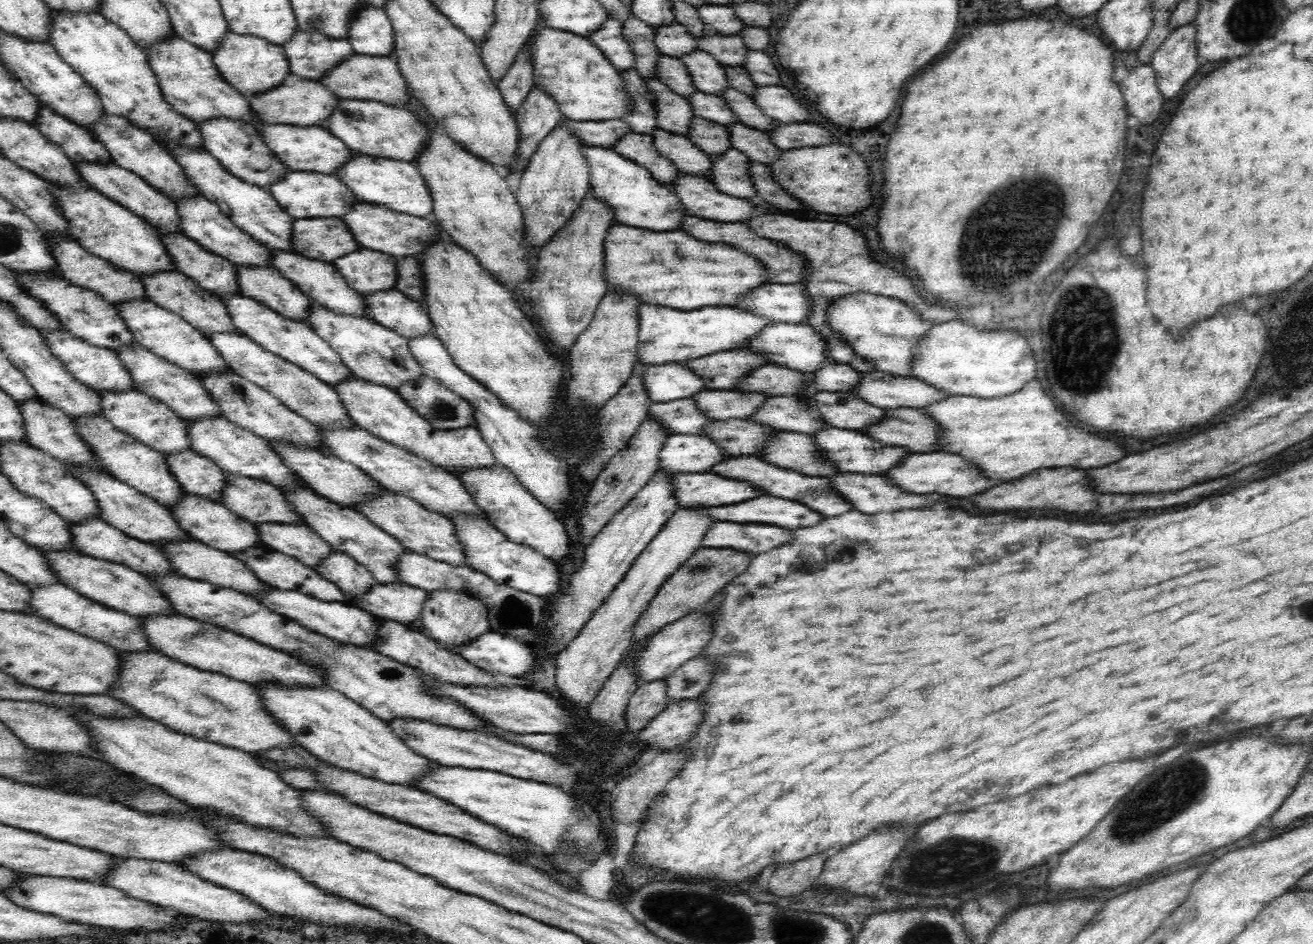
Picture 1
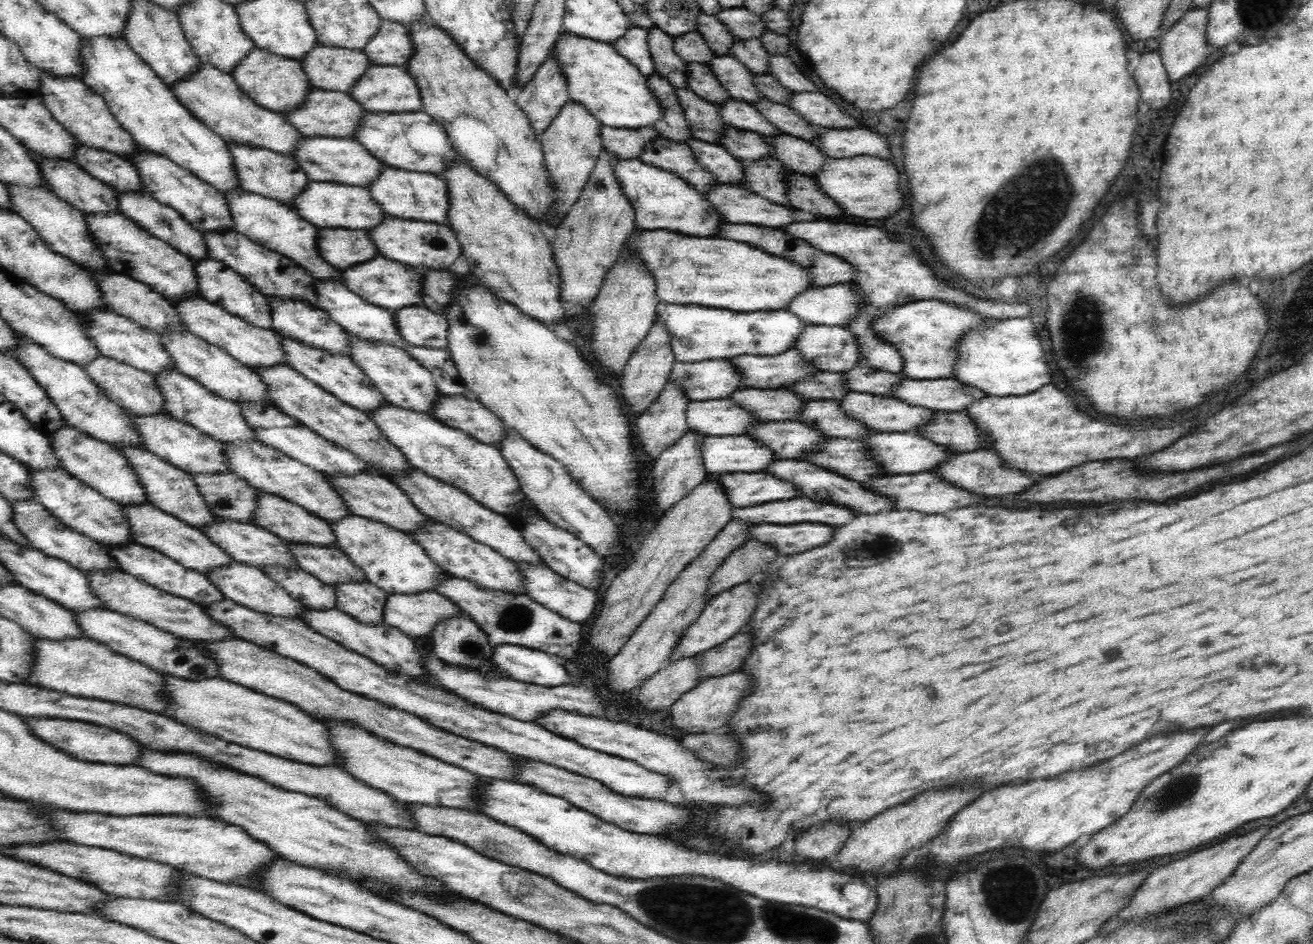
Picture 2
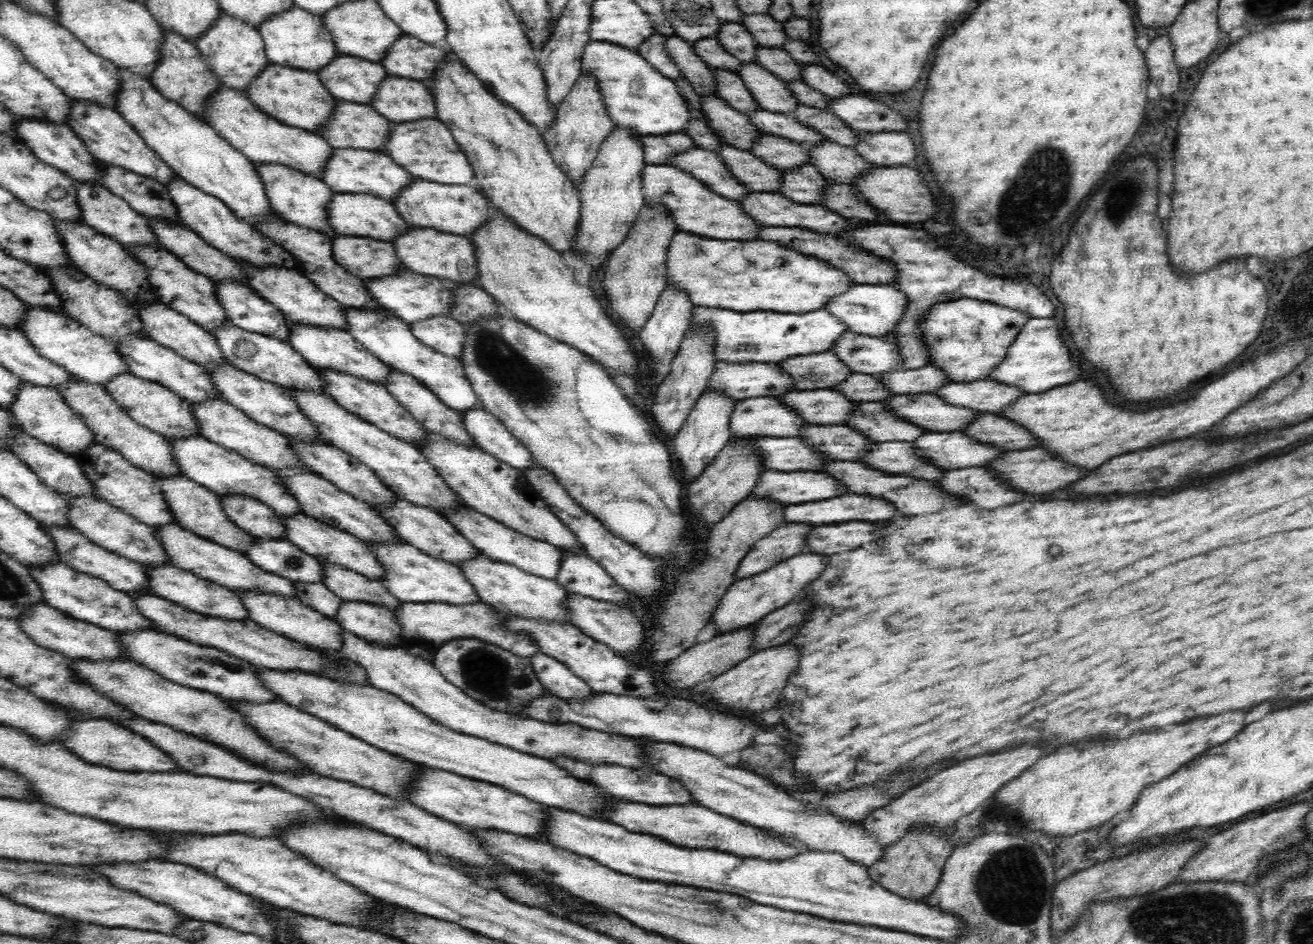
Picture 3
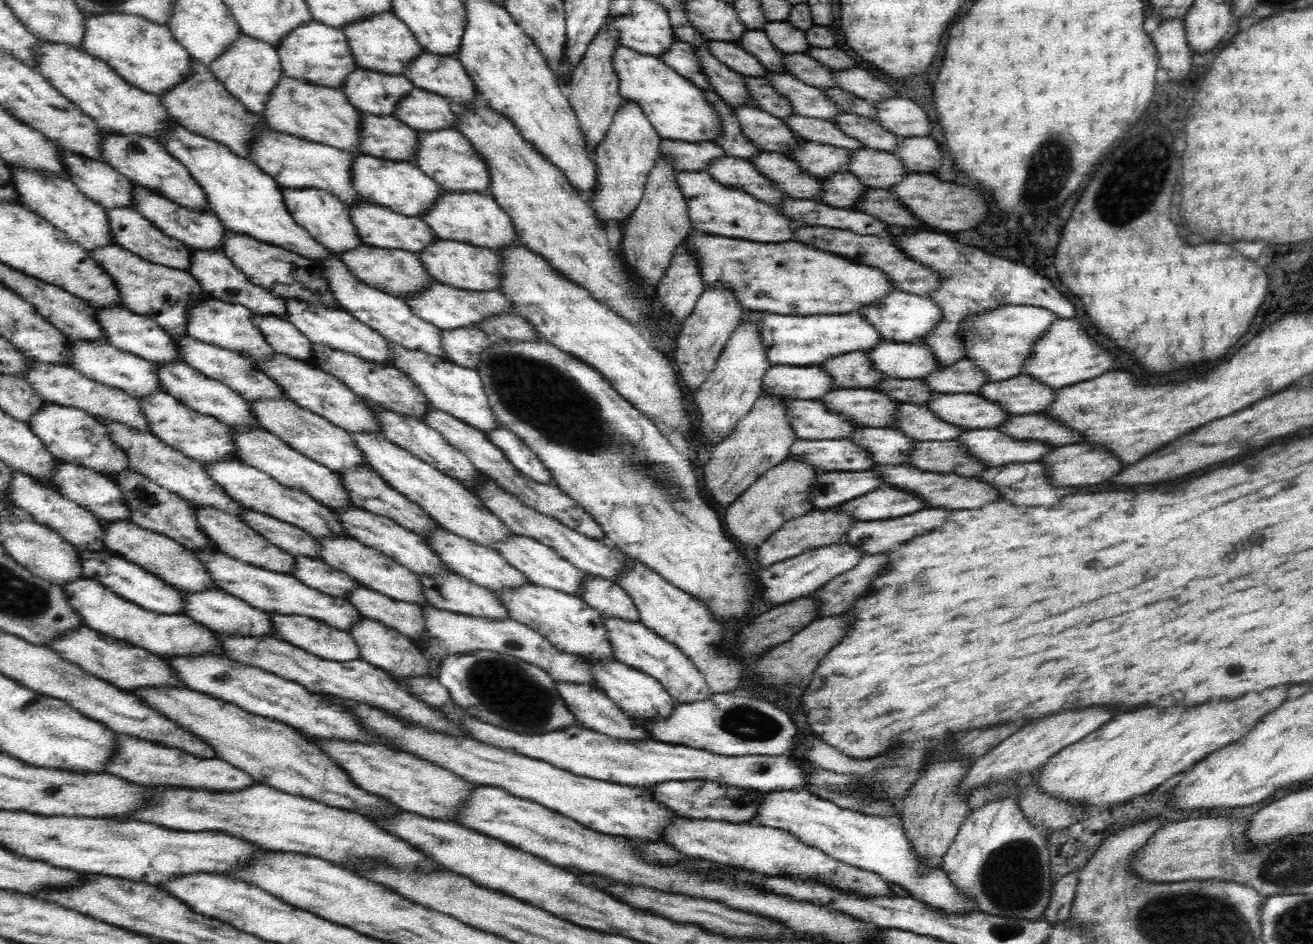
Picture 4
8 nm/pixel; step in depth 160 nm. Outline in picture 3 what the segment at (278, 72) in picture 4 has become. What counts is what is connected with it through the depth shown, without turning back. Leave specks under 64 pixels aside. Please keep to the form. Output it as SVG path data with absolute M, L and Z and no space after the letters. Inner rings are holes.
M224 12L219 13L215 23L199 37L196 43L210 70L221 80L221 85L238 89L246 97L251 82L267 65L272 64L267 57L265 43L259 32L245 21Z

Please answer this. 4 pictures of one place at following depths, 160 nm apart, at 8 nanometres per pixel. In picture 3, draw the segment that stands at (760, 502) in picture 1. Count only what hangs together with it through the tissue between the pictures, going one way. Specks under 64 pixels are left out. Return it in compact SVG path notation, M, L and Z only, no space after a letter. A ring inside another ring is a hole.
M871 495L838 496L832 500L821 500L815 503L801 505L787 505L785 508L785 522L806 522L806 524L840 524L842 522L852 522L852 520L862 520L862 522L876 522L876 520L890 520L894 514L894 508L885 499L875 498Z

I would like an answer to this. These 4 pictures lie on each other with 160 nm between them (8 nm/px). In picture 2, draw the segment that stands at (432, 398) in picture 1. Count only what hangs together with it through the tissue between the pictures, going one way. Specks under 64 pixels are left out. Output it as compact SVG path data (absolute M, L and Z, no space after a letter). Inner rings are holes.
M439 394L430 411L437 421L474 437L482 444L498 447L503 440L503 422L472 396Z

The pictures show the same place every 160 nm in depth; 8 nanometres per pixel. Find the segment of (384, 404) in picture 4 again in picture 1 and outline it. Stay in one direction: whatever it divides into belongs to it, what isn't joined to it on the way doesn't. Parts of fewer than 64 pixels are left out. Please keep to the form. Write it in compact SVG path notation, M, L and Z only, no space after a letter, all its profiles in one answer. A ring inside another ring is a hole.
M235 266L235 274L242 297L253 298L283 317L308 325L310 298L284 278L280 271L272 266Z

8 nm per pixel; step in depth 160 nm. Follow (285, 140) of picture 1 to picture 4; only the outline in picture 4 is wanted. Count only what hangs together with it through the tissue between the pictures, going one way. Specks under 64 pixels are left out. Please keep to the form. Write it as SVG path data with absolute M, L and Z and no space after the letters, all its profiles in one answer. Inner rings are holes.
M369 155L355 157L352 161L351 183L354 184L355 192L364 200L414 218L422 218L445 193L412 162L385 160Z

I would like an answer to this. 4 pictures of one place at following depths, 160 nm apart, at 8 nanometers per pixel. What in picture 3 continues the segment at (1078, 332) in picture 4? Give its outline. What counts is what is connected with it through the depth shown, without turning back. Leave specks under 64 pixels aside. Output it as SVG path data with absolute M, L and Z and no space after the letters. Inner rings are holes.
M1032 317L1019 329L1018 336L1010 348L1007 348L1004 359L988 374L995 382L1018 387L1028 395L1046 392L1051 388L1080 380L1082 368L1071 355L1070 347L1065 343L1065 336L1062 336L1061 332L1054 318Z

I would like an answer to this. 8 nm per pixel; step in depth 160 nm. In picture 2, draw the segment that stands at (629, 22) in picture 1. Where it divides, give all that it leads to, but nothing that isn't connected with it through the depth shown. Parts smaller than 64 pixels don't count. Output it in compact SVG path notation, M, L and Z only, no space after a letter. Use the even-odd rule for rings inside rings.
M654 27L647 33L651 59L659 76L669 80L676 89L687 88L688 62L682 60L674 50L675 37L666 34L662 29Z

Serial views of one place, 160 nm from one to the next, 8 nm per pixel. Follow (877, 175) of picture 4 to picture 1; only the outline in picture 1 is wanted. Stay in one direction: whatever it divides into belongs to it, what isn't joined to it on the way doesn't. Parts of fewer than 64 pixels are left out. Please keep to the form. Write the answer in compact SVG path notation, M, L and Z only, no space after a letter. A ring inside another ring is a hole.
M743 123L727 126L732 147L747 157L752 163L769 166L780 159L780 154L787 150L775 147L768 134L750 128Z

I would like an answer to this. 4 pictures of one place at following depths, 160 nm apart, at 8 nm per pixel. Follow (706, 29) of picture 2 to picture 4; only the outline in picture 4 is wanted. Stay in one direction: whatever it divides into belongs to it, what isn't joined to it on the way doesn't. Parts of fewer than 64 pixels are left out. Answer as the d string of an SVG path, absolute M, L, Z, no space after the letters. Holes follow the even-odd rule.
M747 29L738 44L758 58L768 72L790 75L783 66L783 53L777 50L763 30Z

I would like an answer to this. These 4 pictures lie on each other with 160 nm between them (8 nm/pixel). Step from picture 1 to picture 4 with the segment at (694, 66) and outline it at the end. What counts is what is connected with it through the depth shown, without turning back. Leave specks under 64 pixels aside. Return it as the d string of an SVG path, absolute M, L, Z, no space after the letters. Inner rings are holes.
M768 72L764 77L769 78L774 88L790 101L795 114L830 121L846 113L827 97L823 89L807 85L794 75Z

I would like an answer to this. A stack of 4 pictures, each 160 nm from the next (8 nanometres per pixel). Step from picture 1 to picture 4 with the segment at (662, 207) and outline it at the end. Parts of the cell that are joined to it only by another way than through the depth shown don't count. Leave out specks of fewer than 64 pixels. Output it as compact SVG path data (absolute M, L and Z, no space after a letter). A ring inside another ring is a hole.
M707 171L676 173L679 191L686 198L690 211L691 228L702 234L742 238L754 242L778 242L792 240L794 222L776 212L777 208L767 202L756 200L754 196L719 184Z

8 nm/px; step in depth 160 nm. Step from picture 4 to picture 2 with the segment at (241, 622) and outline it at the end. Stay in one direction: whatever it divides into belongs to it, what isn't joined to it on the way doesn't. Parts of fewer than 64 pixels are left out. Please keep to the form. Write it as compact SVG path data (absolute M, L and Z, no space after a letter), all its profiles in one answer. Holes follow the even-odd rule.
M136 542L131 545L103 545L106 547L111 558L119 564L119 568L124 573L128 573L137 577L146 584L154 585L154 587L162 589L162 592L170 593L172 596L182 597L197 605L206 606L214 601L223 601L225 596L219 591L219 588L210 583L207 575L200 574L194 569L184 568L178 561L170 559L169 556L164 556L161 552L155 551L153 548L148 548L146 545L141 545Z

